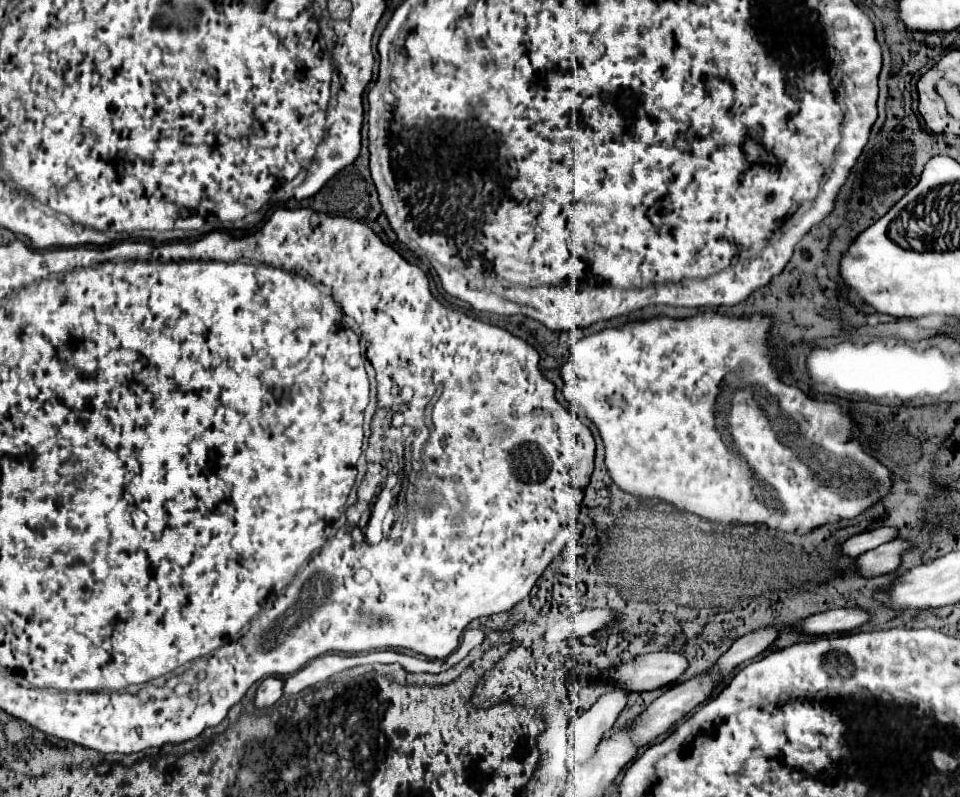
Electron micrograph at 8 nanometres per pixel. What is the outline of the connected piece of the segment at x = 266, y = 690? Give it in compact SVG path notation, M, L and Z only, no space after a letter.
M267 677L261 683L261 687L257 689L255 705L259 709L267 709L267 707L275 705L283 697L283 685L285 685L285 679L281 679L281 677Z

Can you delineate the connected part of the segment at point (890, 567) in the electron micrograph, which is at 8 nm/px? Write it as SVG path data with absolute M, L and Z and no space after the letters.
M895 539L887 545L879 545L879 549L871 549L859 557L859 575L875 577L883 573L891 573L901 565L901 557L909 551L913 543L905 539Z

